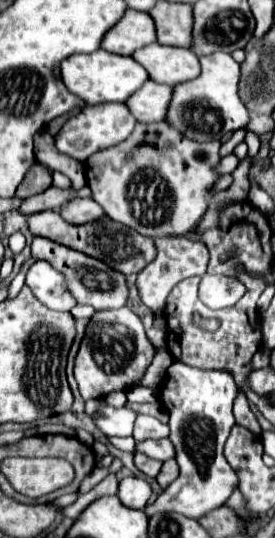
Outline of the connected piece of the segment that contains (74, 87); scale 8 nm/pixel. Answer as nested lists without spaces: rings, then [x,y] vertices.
[[[104,49],[88,53],[88,55],[72,55],[72,57],[62,61],[60,69],[64,69],[64,77],[62,77],[64,85],[74,95],[84,99],[88,105],[126,103],[126,99],[132,93],[136,93],[136,89],[140,89],[148,79],[146,69],[138,61],[134,61],[132,57],[122,57],[122,55],[108,53]]]

